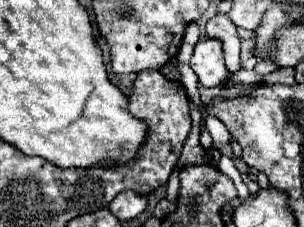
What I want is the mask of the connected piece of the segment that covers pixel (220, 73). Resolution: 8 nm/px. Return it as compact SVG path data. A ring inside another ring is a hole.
M204 38L194 46L194 54L190 60L190 68L198 74L200 84L206 88L218 86L226 82L228 70L224 66L222 44L216 38Z

